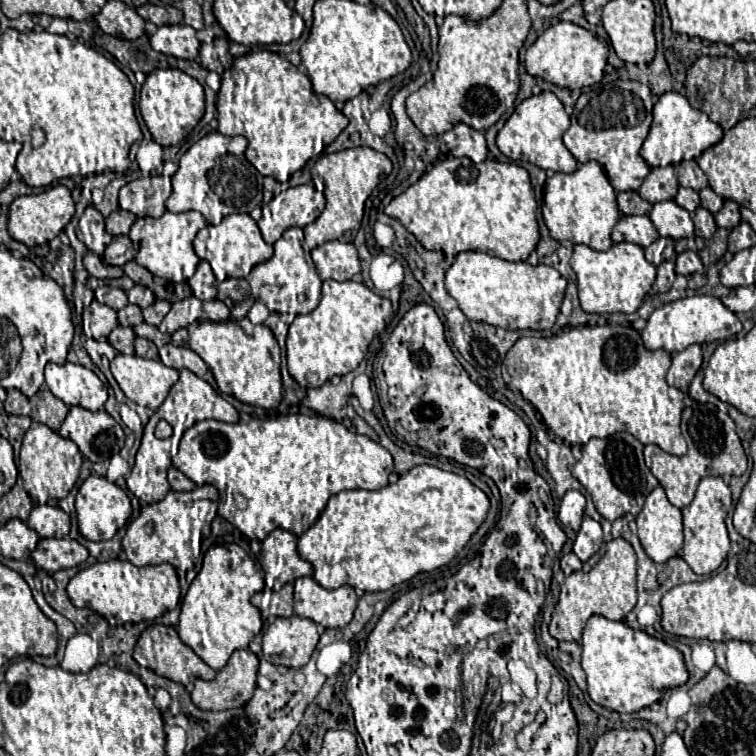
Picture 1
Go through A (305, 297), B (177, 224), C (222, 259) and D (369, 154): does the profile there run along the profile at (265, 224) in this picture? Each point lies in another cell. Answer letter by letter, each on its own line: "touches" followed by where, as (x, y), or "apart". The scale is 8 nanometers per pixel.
A: touches (290, 228)
B: apart
C: touches (261, 234)
D: touches (324, 205)

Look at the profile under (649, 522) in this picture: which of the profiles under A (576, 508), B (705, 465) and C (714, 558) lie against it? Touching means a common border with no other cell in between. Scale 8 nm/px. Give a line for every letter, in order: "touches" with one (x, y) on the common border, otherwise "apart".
A: apart
B: touches (667, 498)
C: touches (682, 532)

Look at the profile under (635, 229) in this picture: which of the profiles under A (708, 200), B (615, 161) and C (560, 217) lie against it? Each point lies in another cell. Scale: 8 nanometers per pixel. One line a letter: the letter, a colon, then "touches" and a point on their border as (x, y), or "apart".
A: apart
B: apart
C: touches (613, 227)

